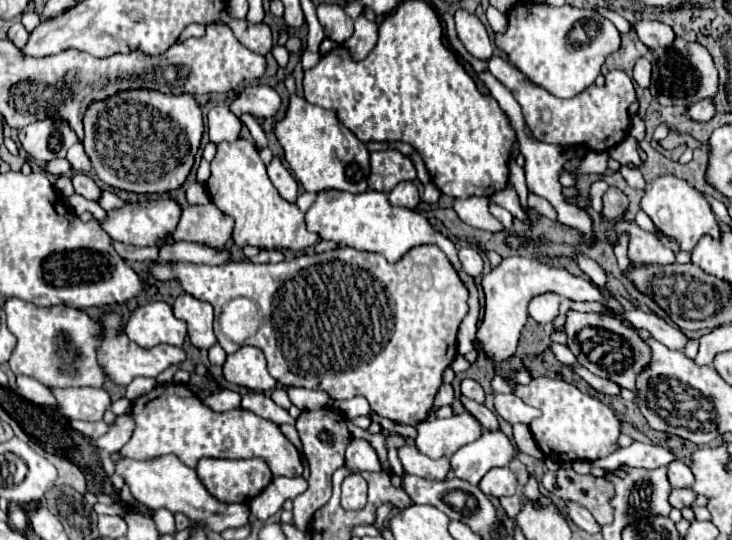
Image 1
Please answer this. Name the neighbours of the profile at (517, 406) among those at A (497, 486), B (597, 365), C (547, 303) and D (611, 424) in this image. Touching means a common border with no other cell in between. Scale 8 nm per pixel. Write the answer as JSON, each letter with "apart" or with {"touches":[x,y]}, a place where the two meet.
{"A":"apart","B":"apart","C":"apart","D":{"touches":[528,405]}}

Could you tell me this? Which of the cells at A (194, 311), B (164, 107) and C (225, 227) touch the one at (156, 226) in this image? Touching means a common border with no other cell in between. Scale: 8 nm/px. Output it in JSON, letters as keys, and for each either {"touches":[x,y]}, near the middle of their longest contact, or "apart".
{"A":"apart","B":{"touches":[155,196]},"C":{"touches":[174,227]}}

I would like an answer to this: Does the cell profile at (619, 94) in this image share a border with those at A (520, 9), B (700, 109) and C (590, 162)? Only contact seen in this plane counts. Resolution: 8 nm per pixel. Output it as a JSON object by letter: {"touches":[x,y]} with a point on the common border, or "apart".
{"A":{"touches":[543,87]},"B":"apart","C":{"touches":[596,151]}}

